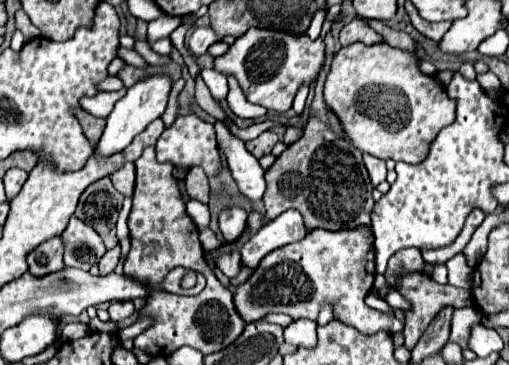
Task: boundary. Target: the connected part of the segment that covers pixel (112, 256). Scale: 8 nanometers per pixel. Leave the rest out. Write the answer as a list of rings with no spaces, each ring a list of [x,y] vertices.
[[[120,244],[114,246],[112,250],[108,250],[108,252],[100,258],[100,262],[98,262],[100,274],[110,274],[110,272],[116,268],[118,260],[120,260]]]

